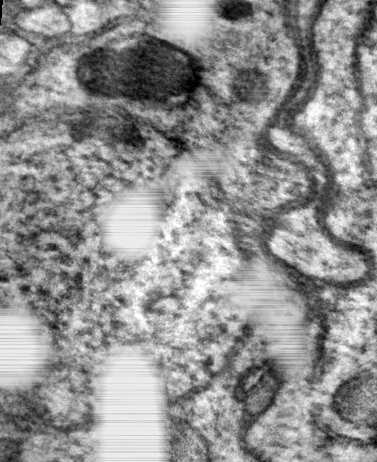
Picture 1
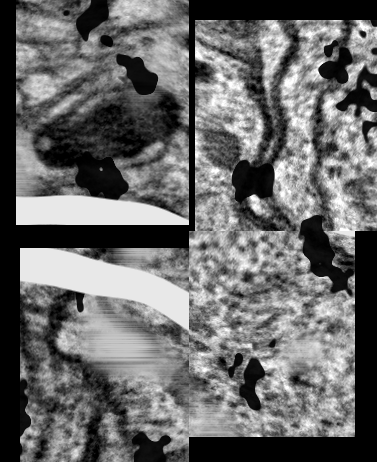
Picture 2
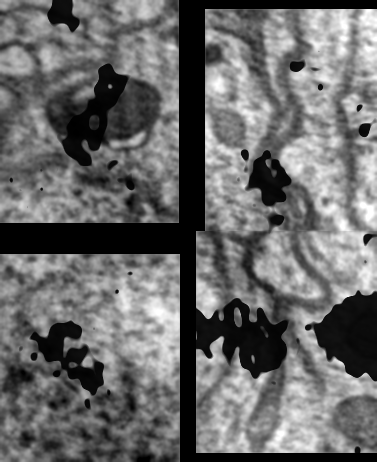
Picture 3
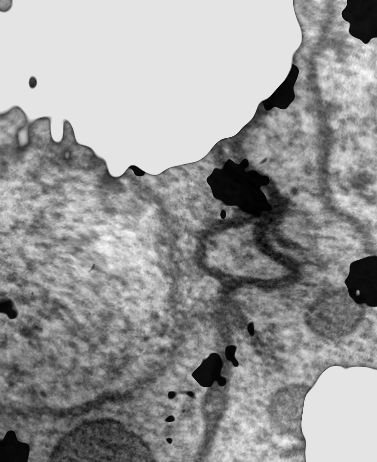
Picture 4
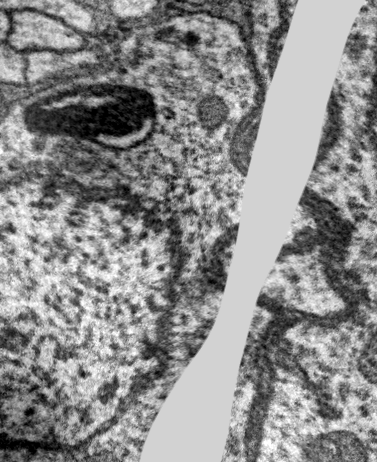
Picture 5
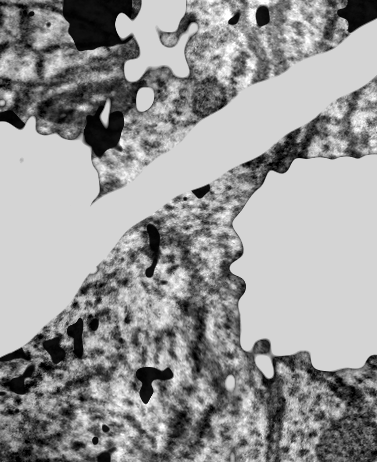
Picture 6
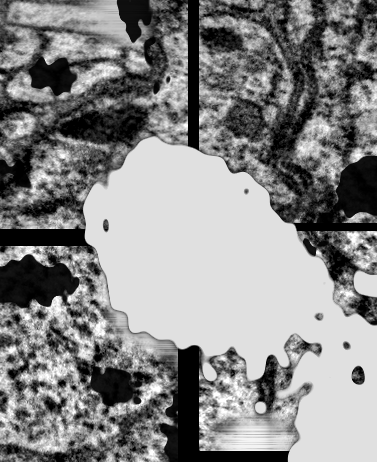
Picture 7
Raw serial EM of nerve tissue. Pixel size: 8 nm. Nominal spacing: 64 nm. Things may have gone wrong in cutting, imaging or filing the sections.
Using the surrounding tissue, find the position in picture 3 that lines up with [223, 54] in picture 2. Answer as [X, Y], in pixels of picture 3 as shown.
[228, 32]

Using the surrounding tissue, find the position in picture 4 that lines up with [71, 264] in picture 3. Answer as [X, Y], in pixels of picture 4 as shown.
[39, 213]

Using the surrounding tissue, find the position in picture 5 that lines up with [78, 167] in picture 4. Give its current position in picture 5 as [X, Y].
[105, 189]

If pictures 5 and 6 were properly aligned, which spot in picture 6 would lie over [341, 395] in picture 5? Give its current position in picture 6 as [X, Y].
[350, 383]

